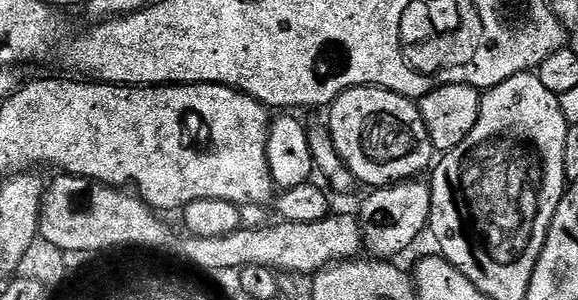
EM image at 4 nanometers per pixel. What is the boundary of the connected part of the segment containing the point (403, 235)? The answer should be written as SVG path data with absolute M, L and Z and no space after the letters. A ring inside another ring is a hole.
M413 179L394 185L385 185L371 190L372 193L358 209L360 233L364 237L363 248L369 249L376 259L396 259L416 241L420 232L428 229L430 219L430 203L432 202L432 186L423 180Z

